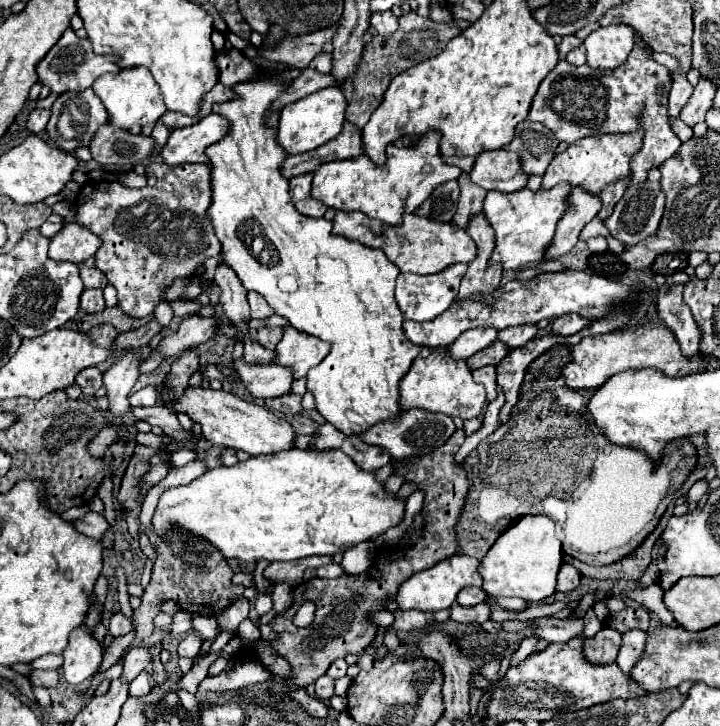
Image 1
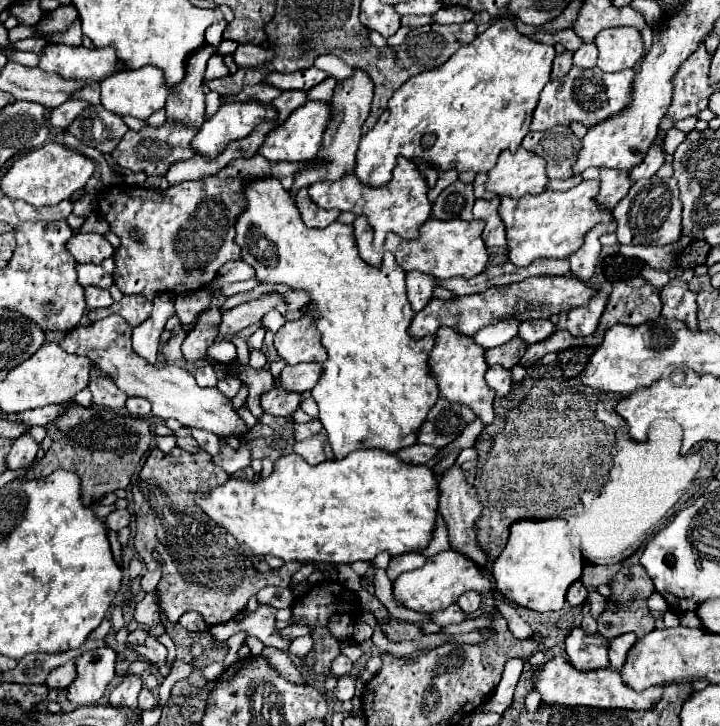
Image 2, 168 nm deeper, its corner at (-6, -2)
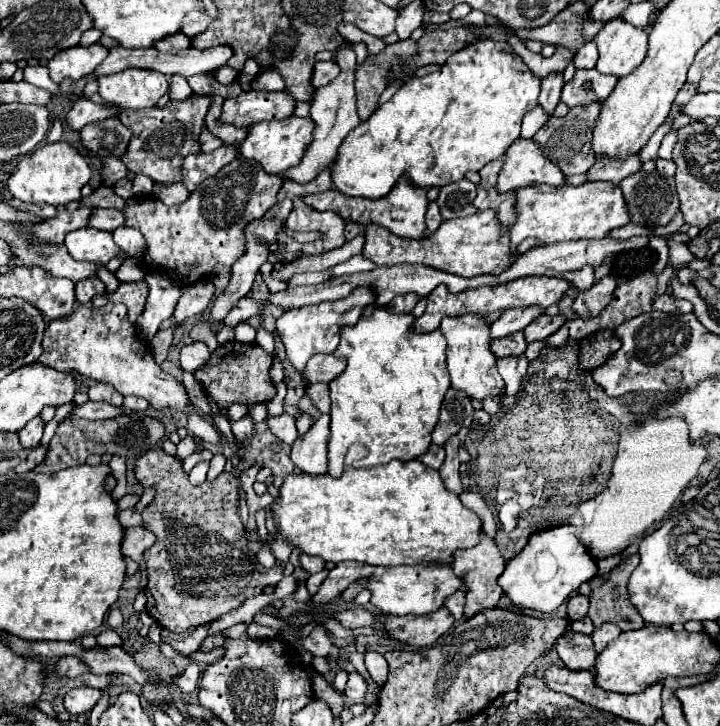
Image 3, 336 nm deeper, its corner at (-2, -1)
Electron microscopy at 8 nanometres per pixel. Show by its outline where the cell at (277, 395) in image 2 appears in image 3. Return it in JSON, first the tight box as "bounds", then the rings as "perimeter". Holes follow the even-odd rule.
{"bounds":[193,340,275,408],"perimeter":[[[233,340],[227,342],[225,346],[219,346],[211,354],[211,358],[193,372],[193,376],[219,408],[227,408],[233,402],[253,406],[253,404],[269,402],[275,396],[275,384],[269,378],[271,364],[273,364],[273,356],[265,356],[265,352],[259,350],[255,342],[241,344]]]}

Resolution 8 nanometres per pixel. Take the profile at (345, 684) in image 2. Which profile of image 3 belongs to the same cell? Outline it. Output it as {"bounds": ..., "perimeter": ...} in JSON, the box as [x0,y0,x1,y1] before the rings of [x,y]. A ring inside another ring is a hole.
{"bounds":[343,672,367,702],"perimeter":[[[351,672],[347,680],[347,690],[343,692],[343,696],[349,698],[351,702],[363,702],[365,694],[367,694],[367,680],[361,674]]]}

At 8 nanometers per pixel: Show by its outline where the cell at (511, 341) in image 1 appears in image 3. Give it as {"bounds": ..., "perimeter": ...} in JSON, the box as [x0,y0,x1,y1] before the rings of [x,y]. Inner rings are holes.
{"bounds":[523,314,567,342],"perimeter":[[[543,314],[543,316],[535,318],[523,332],[525,332],[527,342],[545,340],[545,338],[549,338],[553,332],[557,332],[565,322],[567,322],[567,318],[561,316],[561,314],[559,314],[559,316],[547,316],[547,314]]]}

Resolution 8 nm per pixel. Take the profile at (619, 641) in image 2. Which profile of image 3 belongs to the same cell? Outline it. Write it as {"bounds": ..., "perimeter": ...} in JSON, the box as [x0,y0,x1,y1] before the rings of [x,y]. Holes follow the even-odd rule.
{"bounds":[591,624,621,652],"perimeter":[[[605,624],[605,626],[599,626],[593,630],[591,638],[593,638],[593,644],[595,644],[595,650],[601,652],[609,642],[613,642],[617,636],[621,634],[621,628],[619,626],[613,626],[613,624]]]}

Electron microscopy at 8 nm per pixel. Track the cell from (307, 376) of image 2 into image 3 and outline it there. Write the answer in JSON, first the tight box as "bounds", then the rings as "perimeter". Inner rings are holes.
{"bounds":[305,354,345,384],"perimeter":[[[315,354],[309,358],[305,368],[305,378],[309,384],[313,382],[331,382],[345,370],[345,360],[335,354]]]}

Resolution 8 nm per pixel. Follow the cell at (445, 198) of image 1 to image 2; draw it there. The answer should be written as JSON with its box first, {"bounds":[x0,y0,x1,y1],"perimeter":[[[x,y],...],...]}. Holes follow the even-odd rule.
{"bounds":[431,181,475,221],"perimeter":[[[455,181],[447,189],[441,191],[437,201],[433,203],[431,215],[435,219],[471,221],[473,219],[473,213],[471,213],[473,203],[475,203],[473,185],[471,183],[463,183],[463,181]]]}

